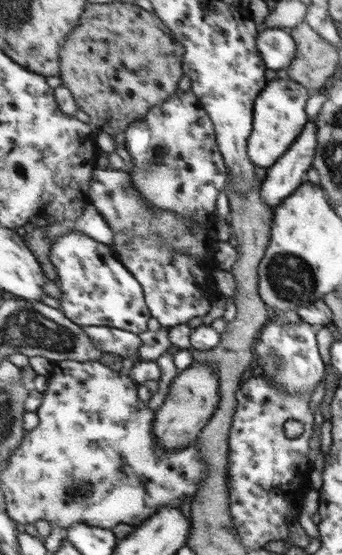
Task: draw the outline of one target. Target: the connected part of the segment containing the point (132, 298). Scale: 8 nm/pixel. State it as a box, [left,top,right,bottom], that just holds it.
[53,230,153,334]

